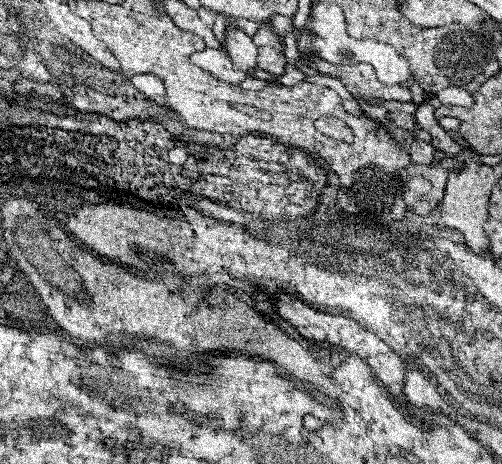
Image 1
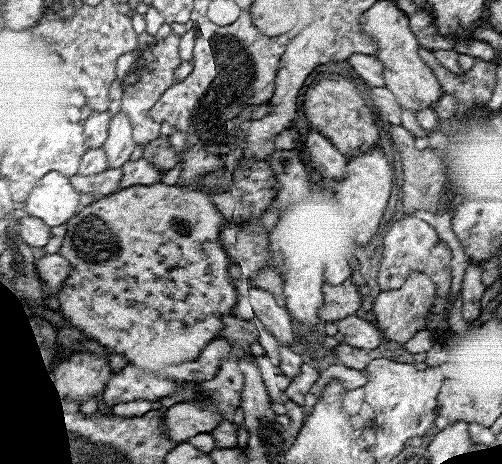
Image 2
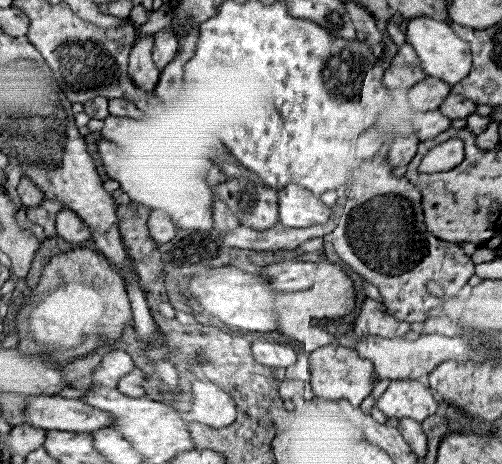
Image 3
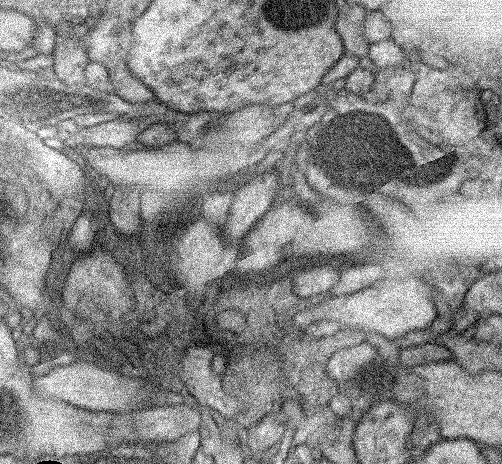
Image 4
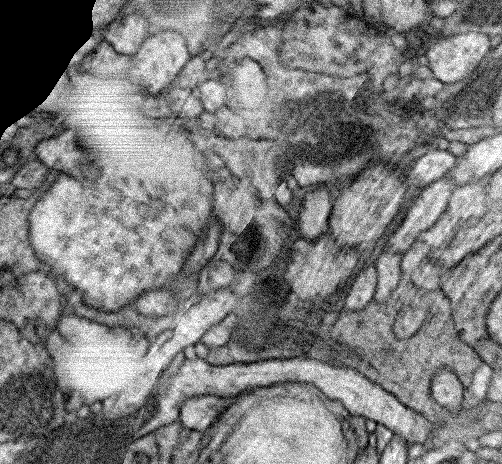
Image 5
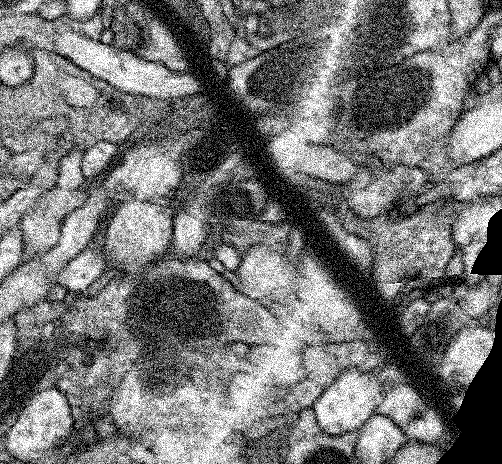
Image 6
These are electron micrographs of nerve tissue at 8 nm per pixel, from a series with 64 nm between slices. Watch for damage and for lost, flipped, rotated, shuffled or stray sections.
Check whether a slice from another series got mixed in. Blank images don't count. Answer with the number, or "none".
1

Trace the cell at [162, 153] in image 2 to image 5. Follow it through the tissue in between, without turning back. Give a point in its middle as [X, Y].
[230, 125]

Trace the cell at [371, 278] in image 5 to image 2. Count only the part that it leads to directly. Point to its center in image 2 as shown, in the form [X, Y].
[388, 107]

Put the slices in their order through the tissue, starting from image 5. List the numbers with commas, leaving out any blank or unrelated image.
5, 6, 3, 4, 2

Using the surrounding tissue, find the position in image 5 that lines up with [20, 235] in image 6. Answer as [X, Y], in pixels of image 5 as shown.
[486, 200]

